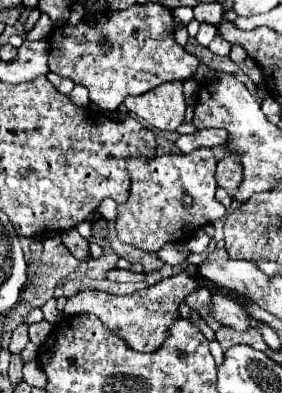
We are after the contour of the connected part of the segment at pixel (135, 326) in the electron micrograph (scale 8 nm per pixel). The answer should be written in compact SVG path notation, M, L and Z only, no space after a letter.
M188 266L187 272L181 272L171 278L161 280L159 284L135 292L135 294L127 294L127 296L117 296L117 294L107 294L107 292L99 292L99 290L85 290L75 294L73 298L67 300L65 306L65 314L83 314L83 312L91 312L95 316L99 316L103 320L103 324L115 332L117 336L121 336L133 350L139 352L151 352L157 350L163 344L165 338L165 330L169 330L171 322L179 316L179 302L183 302L183 298L193 290L193 288L201 287L197 269L194 266Z

